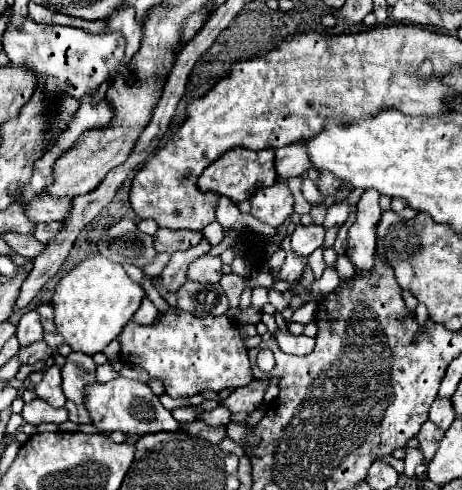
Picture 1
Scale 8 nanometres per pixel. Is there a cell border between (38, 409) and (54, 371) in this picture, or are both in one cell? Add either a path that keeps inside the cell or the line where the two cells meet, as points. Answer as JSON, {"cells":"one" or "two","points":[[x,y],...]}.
{"cells":"two","points":[[38,397],[42,398],[43,400],[46,400],[49,404],[51,404],[51,406],[54,406],[55,408],[65,407]]}

